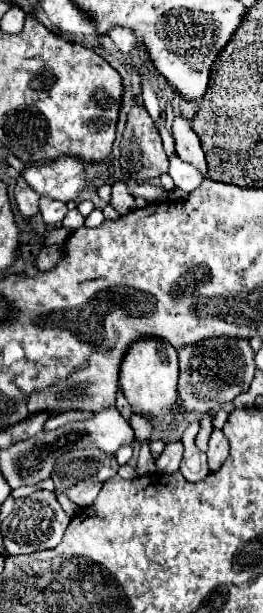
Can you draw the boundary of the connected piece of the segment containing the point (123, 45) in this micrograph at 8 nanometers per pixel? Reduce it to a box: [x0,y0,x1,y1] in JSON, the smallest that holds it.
[109,28,137,52]

